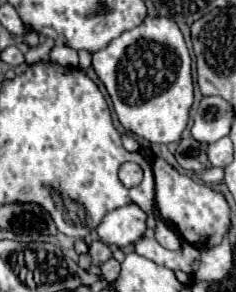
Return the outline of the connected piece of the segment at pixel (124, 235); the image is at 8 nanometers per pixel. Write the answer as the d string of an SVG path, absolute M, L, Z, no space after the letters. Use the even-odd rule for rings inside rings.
M125 205L105 215L97 227L97 235L103 243L123 249L145 235L145 219L147 215L137 205Z

